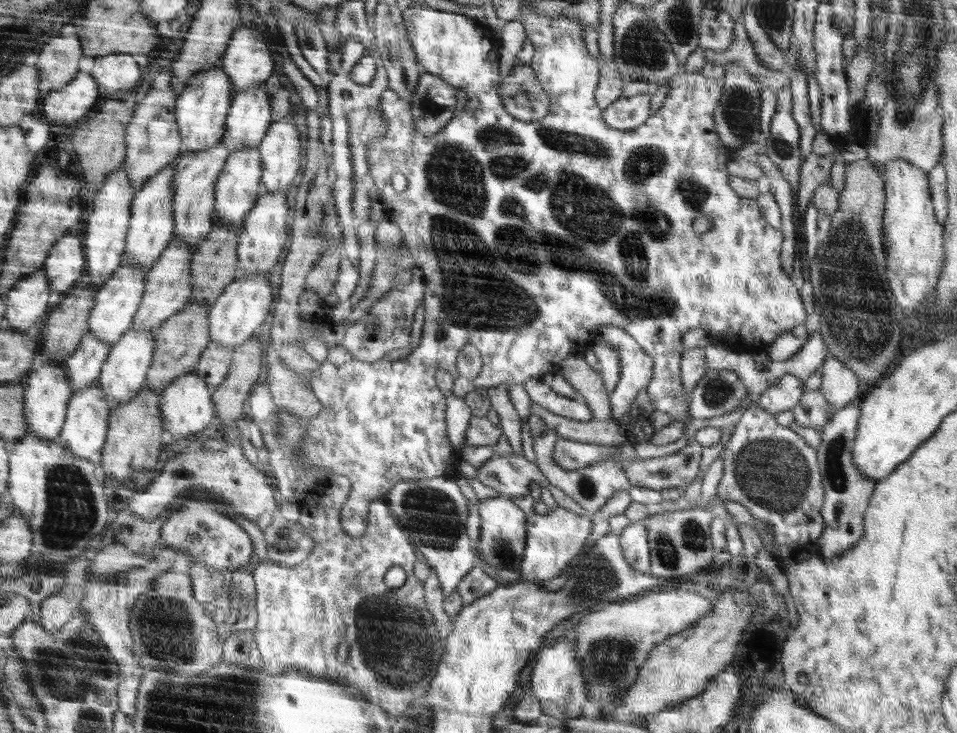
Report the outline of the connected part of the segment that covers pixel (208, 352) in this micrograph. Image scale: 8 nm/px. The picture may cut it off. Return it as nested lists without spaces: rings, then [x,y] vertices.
[[[210,342],[194,372],[198,374],[198,377],[204,378],[208,388],[214,391],[220,383],[227,379],[233,359],[232,348],[222,347],[216,342]]]

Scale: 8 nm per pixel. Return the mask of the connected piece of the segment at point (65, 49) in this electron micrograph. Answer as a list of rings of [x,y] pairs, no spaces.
[[[60,36],[50,42],[44,52],[40,54],[38,68],[42,70],[44,78],[52,80],[52,88],[64,88],[80,74],[80,64],[84,58],[84,46],[80,36]]]

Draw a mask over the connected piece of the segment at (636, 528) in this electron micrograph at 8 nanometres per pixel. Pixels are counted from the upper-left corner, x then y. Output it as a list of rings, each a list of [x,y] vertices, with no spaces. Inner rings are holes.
[[[643,521],[631,522],[621,532],[619,541],[628,564],[633,569],[648,572],[651,560],[647,528]]]

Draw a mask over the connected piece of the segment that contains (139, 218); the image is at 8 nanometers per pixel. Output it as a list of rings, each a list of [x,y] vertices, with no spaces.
[[[181,150],[181,154],[173,160],[171,166],[167,166],[159,174],[153,176],[142,188],[142,191],[137,193],[133,202],[131,231],[128,233],[127,250],[123,261],[125,266],[133,264],[133,266],[149,272],[174,237],[174,198],[176,189],[174,189],[172,181],[175,178],[175,162],[182,154],[186,153],[186,150]]]

